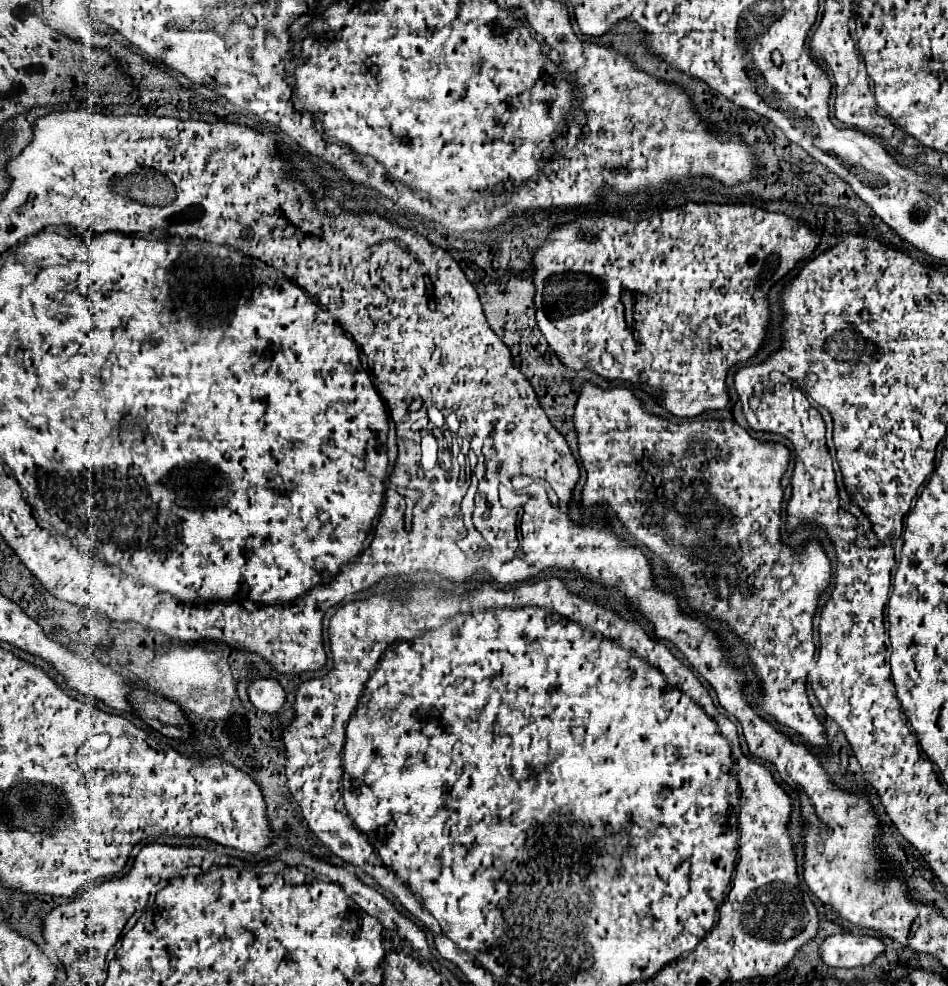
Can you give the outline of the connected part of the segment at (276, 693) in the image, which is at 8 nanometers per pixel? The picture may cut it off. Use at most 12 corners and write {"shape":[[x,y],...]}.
{"shape":[[254,676],[248,698],[262,712],[278,712],[286,694],[274,678]]}

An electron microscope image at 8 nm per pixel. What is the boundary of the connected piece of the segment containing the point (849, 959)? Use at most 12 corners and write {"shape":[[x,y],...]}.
{"shape":[[834,934],[820,956],[828,966],[868,966],[884,950],[872,936]]}

